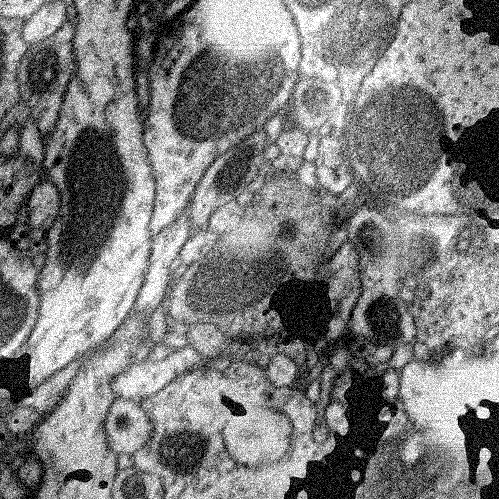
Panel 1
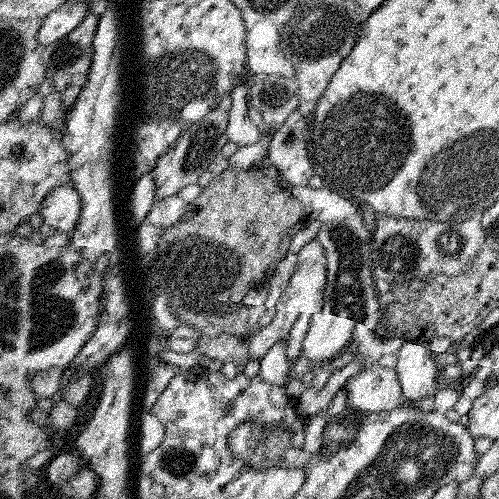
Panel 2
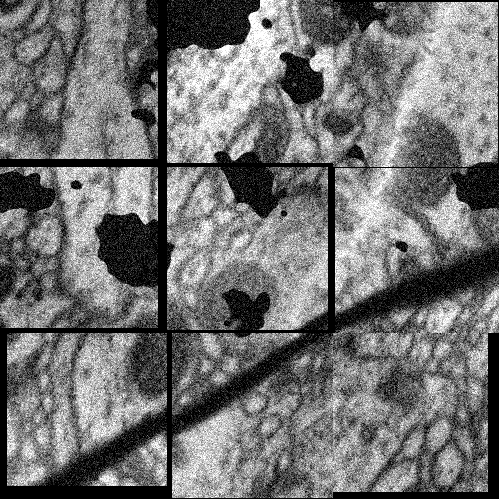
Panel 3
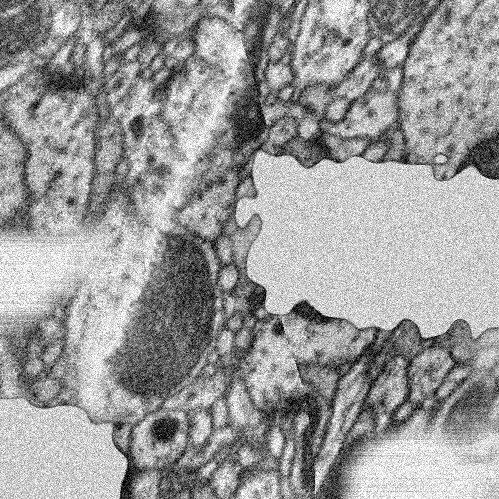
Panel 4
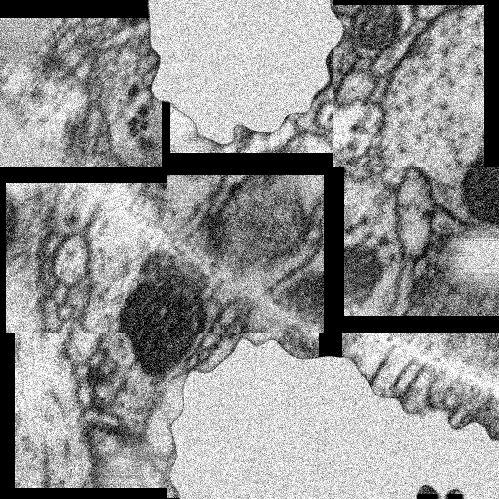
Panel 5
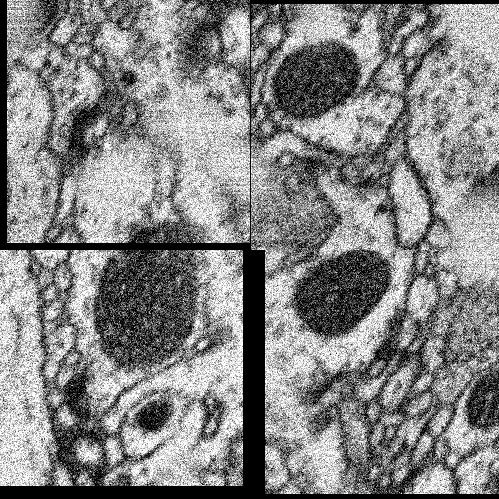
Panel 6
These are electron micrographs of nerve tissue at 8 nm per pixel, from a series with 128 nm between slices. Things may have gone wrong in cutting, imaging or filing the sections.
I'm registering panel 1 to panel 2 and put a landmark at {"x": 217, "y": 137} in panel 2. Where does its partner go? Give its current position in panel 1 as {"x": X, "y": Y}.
{"x": 266, "y": 139}

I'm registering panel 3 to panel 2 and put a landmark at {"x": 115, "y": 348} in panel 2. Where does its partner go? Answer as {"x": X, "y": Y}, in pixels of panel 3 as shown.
{"x": 76, "y": 360}

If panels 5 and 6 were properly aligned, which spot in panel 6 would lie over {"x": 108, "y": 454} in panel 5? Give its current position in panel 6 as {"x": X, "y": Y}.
{"x": 82, "y": 457}

